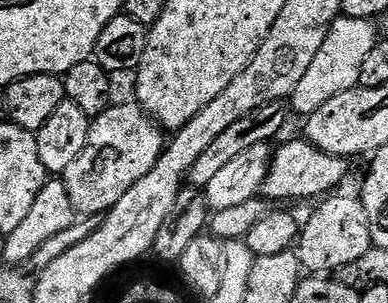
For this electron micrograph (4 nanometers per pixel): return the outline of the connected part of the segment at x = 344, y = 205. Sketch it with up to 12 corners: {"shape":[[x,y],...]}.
{"shape":[[330,196],[303,221],[303,271],[330,276],[372,247],[357,197]]}

